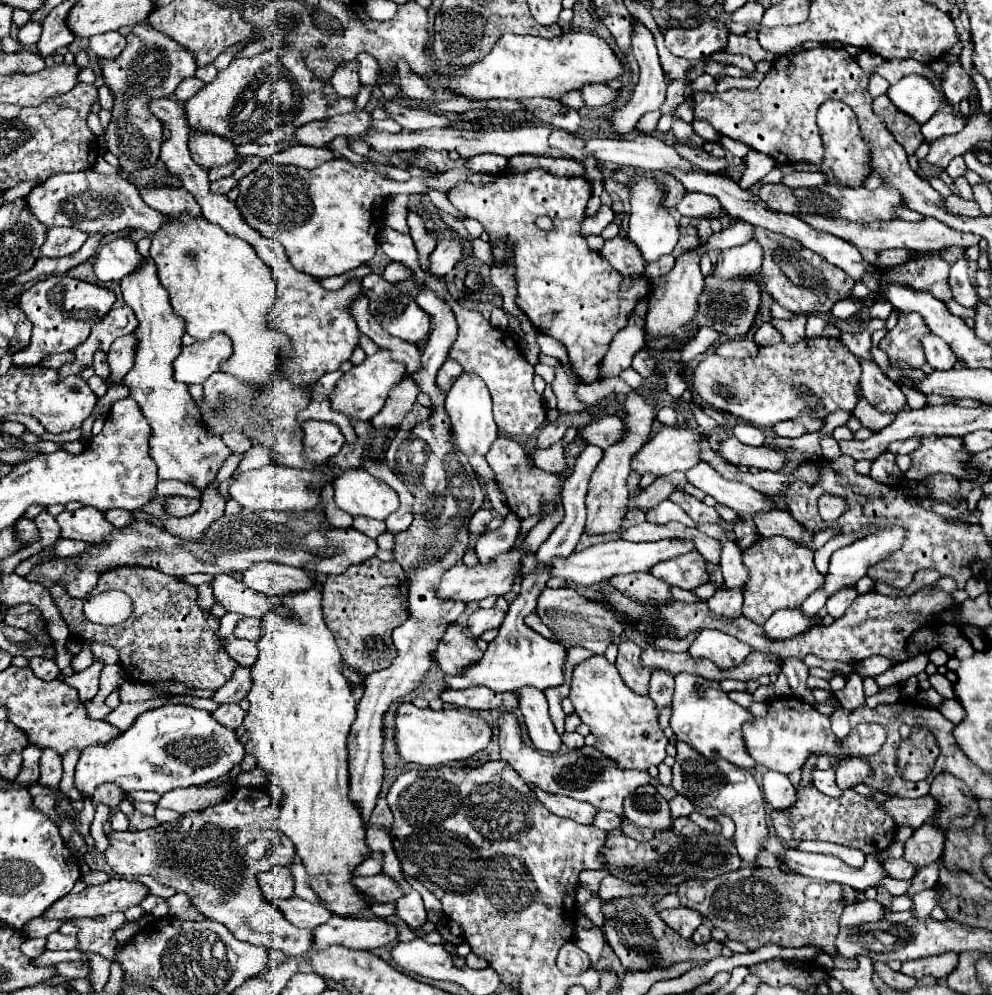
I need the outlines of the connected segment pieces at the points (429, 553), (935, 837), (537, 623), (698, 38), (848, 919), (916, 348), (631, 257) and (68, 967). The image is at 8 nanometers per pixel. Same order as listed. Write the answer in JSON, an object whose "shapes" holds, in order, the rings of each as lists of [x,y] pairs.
{"shapes":[[[[426,283],[420,285],[420,293],[416,295],[416,303],[432,317],[432,331],[421,351],[422,369],[412,375],[420,389],[430,395],[434,403],[434,411],[430,419],[422,425],[416,425],[412,431],[396,431],[394,439],[388,445],[384,455],[384,463],[392,469],[396,477],[404,481],[408,491],[414,495],[414,521],[408,531],[400,533],[394,541],[394,561],[398,561],[408,577],[408,603],[410,617],[404,625],[400,625],[392,633],[392,641],[398,649],[398,657],[392,661],[388,669],[366,675],[364,679],[364,697],[358,703],[358,717],[352,725],[350,733],[350,797],[358,803],[364,823],[368,823],[370,813],[376,805],[384,765],[382,765],[382,741],[384,741],[384,713],[390,703],[412,693],[426,679],[436,645],[440,637],[444,637],[444,629],[448,623],[456,621],[456,617],[464,611],[464,603],[444,601],[436,597],[436,581],[440,581],[442,573],[454,565],[462,563],[462,557],[468,549],[468,521],[472,513],[476,513],[484,503],[482,485],[468,463],[468,457],[452,445],[452,425],[448,425],[448,414],[444,403],[446,394],[436,387],[437,371],[448,358],[448,349],[456,341],[456,319],[450,305],[438,297]]],[[[926,821],[906,841],[904,859],[908,859],[910,863],[914,863],[918,867],[924,867],[942,857],[944,841],[946,841],[946,833],[940,833],[940,829],[936,829],[936,825],[932,825],[932,821]]],[[[530,613],[530,615],[524,619],[524,623],[526,623],[530,629],[534,629],[536,633],[540,633],[540,635],[544,635],[544,637],[556,641],[556,637],[552,637],[552,631],[550,631],[542,621],[540,621],[540,617],[538,617],[536,613]]],[[[706,19],[696,29],[668,29],[664,33],[666,47],[672,55],[684,59],[704,59],[724,51],[728,45],[728,25],[716,19]]],[[[856,901],[852,905],[848,905],[848,909],[844,909],[840,925],[862,925],[868,921],[878,921],[884,919],[884,915],[888,913],[888,909],[880,903],[880,901]]],[[[900,313],[898,325],[880,341],[880,349],[888,353],[890,363],[906,361],[920,369],[926,363],[924,351],[920,347],[920,339],[926,333],[930,333],[930,329],[918,317],[918,313]]],[[[616,235],[614,239],[606,241],[602,247],[602,257],[620,273],[620,275],[642,275],[644,273],[644,257],[636,245],[632,245],[626,237]]],[[[70,961],[70,963],[58,963],[56,965],[58,975],[66,979],[84,979],[90,975],[90,963],[88,961]]]]}

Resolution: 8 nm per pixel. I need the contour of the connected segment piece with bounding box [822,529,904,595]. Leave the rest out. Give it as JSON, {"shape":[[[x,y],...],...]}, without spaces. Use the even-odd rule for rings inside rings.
{"shape":[[[884,529],[884,533],[868,535],[854,545],[838,549],[830,559],[824,591],[832,595],[842,587],[854,585],[866,575],[868,567],[888,559],[904,543],[904,529]]]}

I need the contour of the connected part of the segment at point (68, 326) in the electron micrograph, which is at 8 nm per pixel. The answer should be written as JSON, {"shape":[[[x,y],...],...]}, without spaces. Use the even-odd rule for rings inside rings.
{"shape":[[[50,275],[42,281],[34,281],[20,297],[20,309],[26,313],[34,329],[27,348],[11,356],[13,365],[36,366],[52,353],[72,351],[88,339],[88,333],[96,321],[100,321],[114,305],[116,295],[110,289],[78,281],[68,275]]]}

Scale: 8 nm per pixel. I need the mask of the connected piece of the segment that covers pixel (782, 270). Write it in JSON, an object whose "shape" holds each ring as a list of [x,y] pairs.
{"shape":[[[758,229],[754,233],[754,239],[764,249],[764,263],[760,271],[762,287],[778,301],[784,309],[796,313],[796,315],[812,315],[812,313],[828,313],[832,305],[840,299],[846,299],[852,295],[854,281],[836,265],[830,265],[820,255],[804,249],[798,241],[788,239],[780,233]]]}

